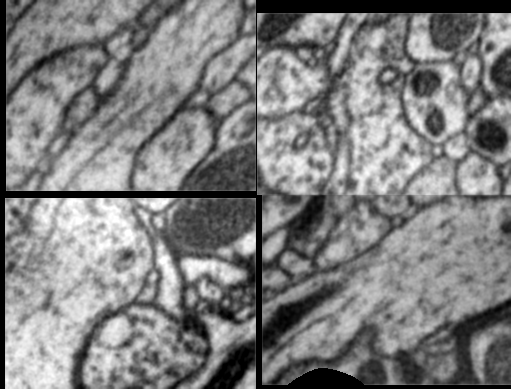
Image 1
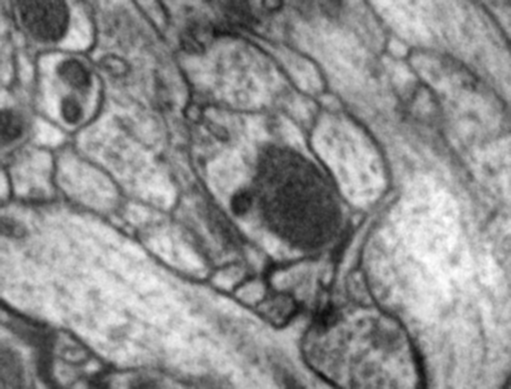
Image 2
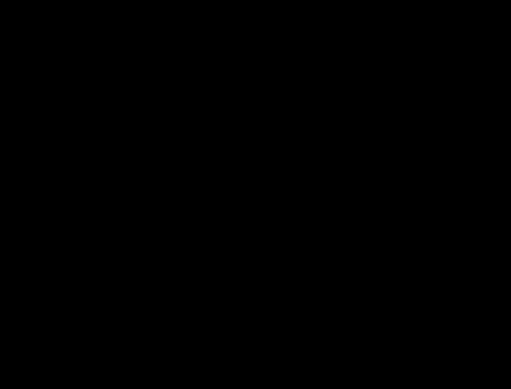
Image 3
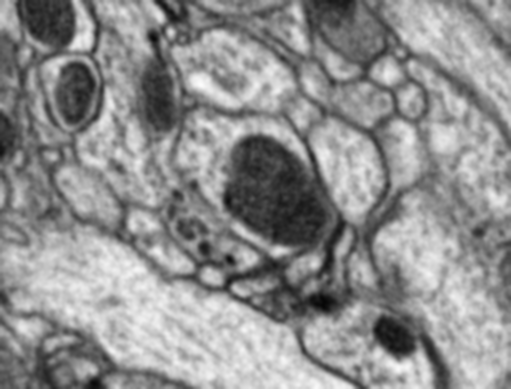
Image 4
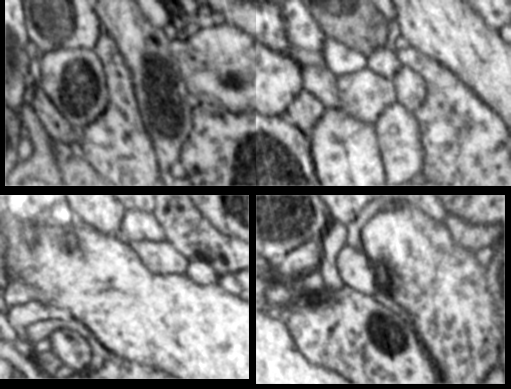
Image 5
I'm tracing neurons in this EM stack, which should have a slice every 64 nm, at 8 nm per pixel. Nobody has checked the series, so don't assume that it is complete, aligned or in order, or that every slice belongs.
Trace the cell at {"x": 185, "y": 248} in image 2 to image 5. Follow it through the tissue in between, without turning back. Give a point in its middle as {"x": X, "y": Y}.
{"x": 162, "y": 259}

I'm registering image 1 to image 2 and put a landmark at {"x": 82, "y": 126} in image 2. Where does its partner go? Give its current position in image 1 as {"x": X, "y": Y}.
{"x": 425, "y": 138}

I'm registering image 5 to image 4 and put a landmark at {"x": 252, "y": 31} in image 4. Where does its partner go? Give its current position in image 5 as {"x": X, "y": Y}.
{"x": 255, "y": 26}

